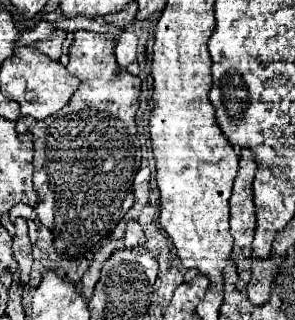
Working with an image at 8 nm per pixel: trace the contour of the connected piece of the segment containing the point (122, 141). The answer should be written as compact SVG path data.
M76 31L74 43L70 47L70 61L66 69L80 79L80 87L74 91L70 103L62 107L56 115L36 121L30 117L20 117L16 121L18 131L30 131L34 135L34 189L38 193L36 213L44 227L54 235L54 247L68 259L78 259L80 255L102 245L104 239L116 229L120 219L134 203L132 181L138 171L136 163L136 125L134 113L138 109L141 80L131 73L116 77L114 59L114 39L106 33Z

